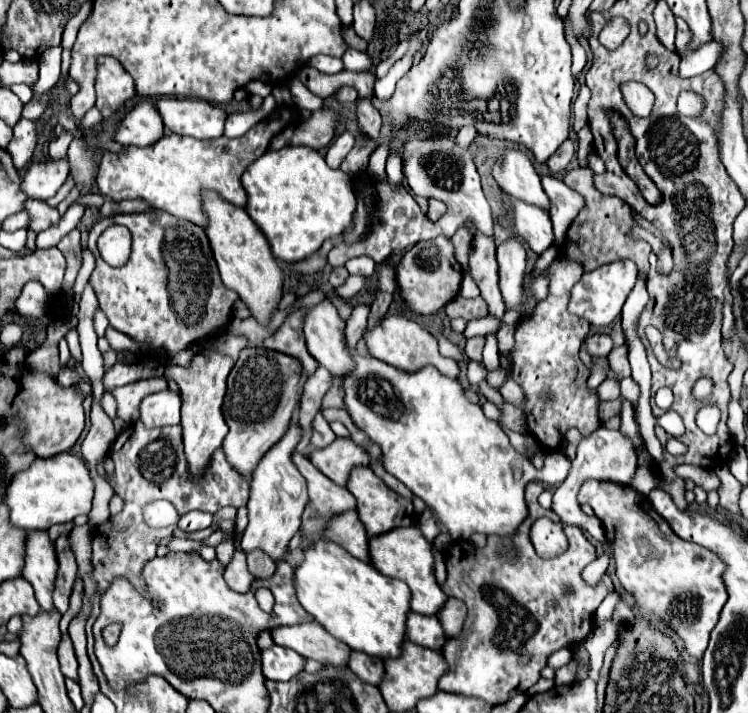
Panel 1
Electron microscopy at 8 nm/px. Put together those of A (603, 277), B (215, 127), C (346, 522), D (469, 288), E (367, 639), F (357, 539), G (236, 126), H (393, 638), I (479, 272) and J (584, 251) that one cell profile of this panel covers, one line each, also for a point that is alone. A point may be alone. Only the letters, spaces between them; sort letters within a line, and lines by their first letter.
A
B
C F
D
E H
G
I
J

